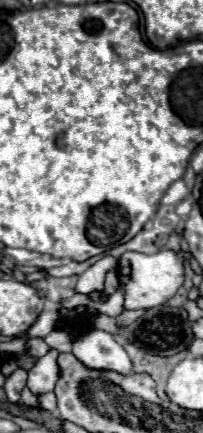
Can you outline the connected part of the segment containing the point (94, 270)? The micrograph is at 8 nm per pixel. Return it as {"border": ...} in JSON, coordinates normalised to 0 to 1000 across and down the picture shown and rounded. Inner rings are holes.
{"border":[[[502,594],[483,607],[463,607],[424,630],[394,635],[374,677],[404,677],[443,686],[463,672],[512,677],[512,644],[542,621],[571,621],[571,598],[562,594]]]}

